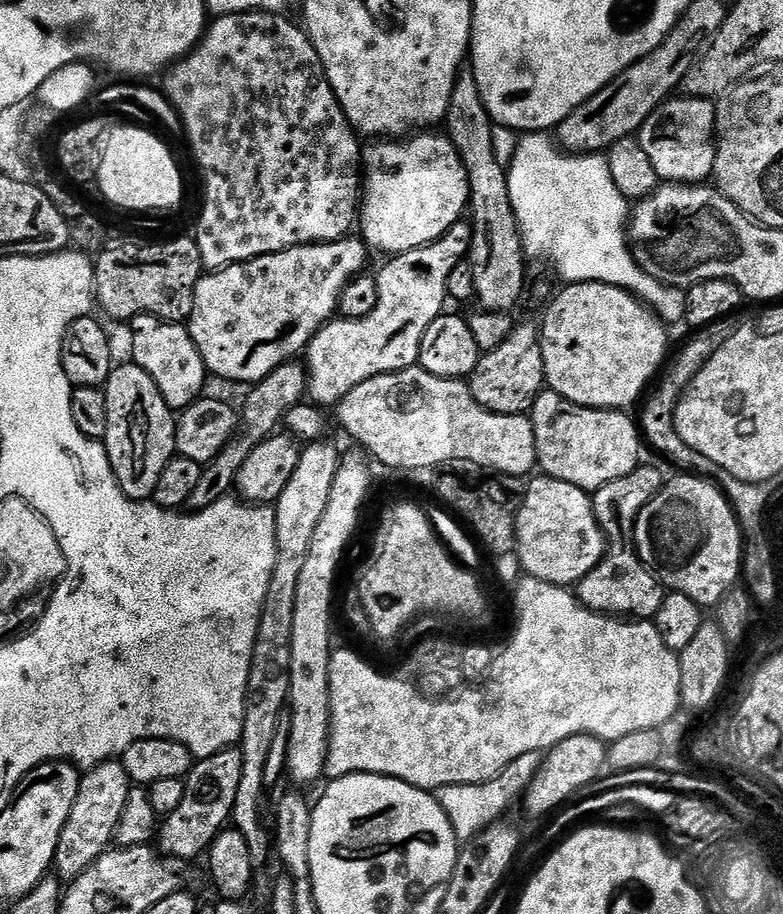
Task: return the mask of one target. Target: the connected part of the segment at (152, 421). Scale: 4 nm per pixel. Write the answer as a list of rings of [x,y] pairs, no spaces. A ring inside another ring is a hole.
[[[134,362],[113,367],[106,385],[106,424],[108,420],[108,460],[120,483],[120,489],[130,500],[147,501],[155,497],[162,474],[177,455],[176,425],[173,409],[162,398],[154,378]]]

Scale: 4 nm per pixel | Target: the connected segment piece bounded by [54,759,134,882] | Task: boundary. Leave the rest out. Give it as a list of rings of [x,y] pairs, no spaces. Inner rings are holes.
[[[119,759],[105,760],[83,773],[74,810],[70,812],[56,851],[54,868],[65,881],[75,880],[104,852],[109,851],[110,845],[117,839],[120,819],[124,816],[133,787],[132,779]]]

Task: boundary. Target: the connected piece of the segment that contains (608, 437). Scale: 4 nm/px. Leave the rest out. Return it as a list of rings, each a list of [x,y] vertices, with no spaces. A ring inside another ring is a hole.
[[[541,391],[530,409],[539,471],[543,475],[552,476],[555,480],[570,482],[589,494],[607,489],[608,485],[616,480],[634,474],[642,464],[642,460],[640,460],[642,432],[637,421],[635,419],[632,421],[628,415],[629,413],[624,410],[578,406],[574,402],[562,398],[554,391]]]

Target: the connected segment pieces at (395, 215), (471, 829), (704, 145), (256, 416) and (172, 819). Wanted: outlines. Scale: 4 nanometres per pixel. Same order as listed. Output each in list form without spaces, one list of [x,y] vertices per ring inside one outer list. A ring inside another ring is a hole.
[[[416,134],[399,142],[380,142],[366,156],[366,183],[358,228],[369,249],[395,258],[441,240],[470,208],[473,192],[459,149],[447,135]]]
[[[531,751],[530,754],[524,754],[512,762],[494,780],[482,784],[451,784],[448,787],[435,789],[434,795],[450,818],[457,839],[462,842],[471,841],[489,825],[499,821],[515,798],[517,801],[517,798],[527,791],[533,778],[540,772],[542,764],[543,755]]]
[[[672,98],[659,109],[660,125],[656,128],[655,119],[647,120],[638,133],[638,139],[646,154],[650,154],[650,162],[654,162],[654,170],[664,182],[683,182],[695,184],[713,175],[716,171],[716,140],[714,129],[718,124],[718,112],[711,99],[691,98],[692,100],[676,100]]]
[[[289,362],[276,368],[265,380],[261,380],[249,391],[252,393],[249,394],[248,401],[244,404],[244,412],[242,408],[242,431],[235,438],[229,440],[224,451],[215,456],[204,468],[202,482],[198,484],[198,490],[194,490],[194,494],[190,494],[188,499],[187,507],[189,509],[208,508],[216,500],[225,499],[231,493],[228,491],[233,491],[236,479],[249,454],[281,427],[285,414],[295,404],[301,403],[305,399],[308,390],[308,373],[303,363],[296,363],[300,362]]]
[[[233,746],[223,752],[208,756],[195,765],[184,785],[184,800],[169,816],[163,817],[158,828],[158,848],[165,857],[177,862],[203,857],[212,846],[212,841],[225,831],[235,802],[239,798],[239,783],[242,782],[243,754]]]

